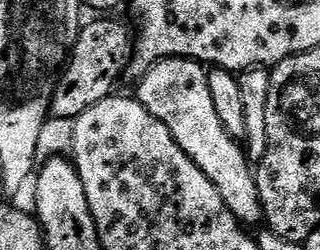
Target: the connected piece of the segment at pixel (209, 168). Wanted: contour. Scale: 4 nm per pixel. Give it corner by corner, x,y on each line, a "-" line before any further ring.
165,58
162,62
154,63
151,69
138,79
137,86
139,102
153,116
157,116
161,124
169,128
169,132
177,140
179,147
193,160
193,164
197,164
197,168
201,168
201,172
209,176
213,188
221,192
225,208
229,208
229,212
233,212
235,219
244,227
252,228
251,226
257,225
258,222
260,225
264,221
263,205
257,192
252,163
248,162
244,147
231,138
229,132
225,132
225,128
221,128
221,119
217,117
217,112
213,109
213,99
209,97
207,70
189,58

